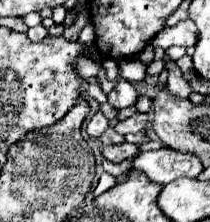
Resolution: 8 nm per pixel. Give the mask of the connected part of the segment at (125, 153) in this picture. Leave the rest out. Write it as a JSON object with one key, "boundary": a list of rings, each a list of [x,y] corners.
{"boundary":[[[124,142],[124,144],[116,144],[116,146],[104,146],[104,148],[102,148],[102,156],[104,156],[106,160],[118,164],[118,162],[122,162],[122,160],[134,156],[136,150],[138,150],[136,144]]]}

